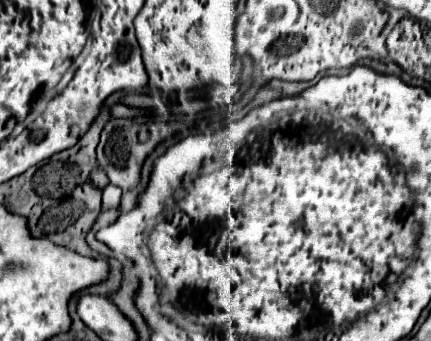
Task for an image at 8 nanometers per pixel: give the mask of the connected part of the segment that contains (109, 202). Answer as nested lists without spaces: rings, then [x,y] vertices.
[[[108,186],[102,194],[102,204],[106,208],[116,208],[120,202],[120,194],[122,194],[122,190],[118,186]]]

